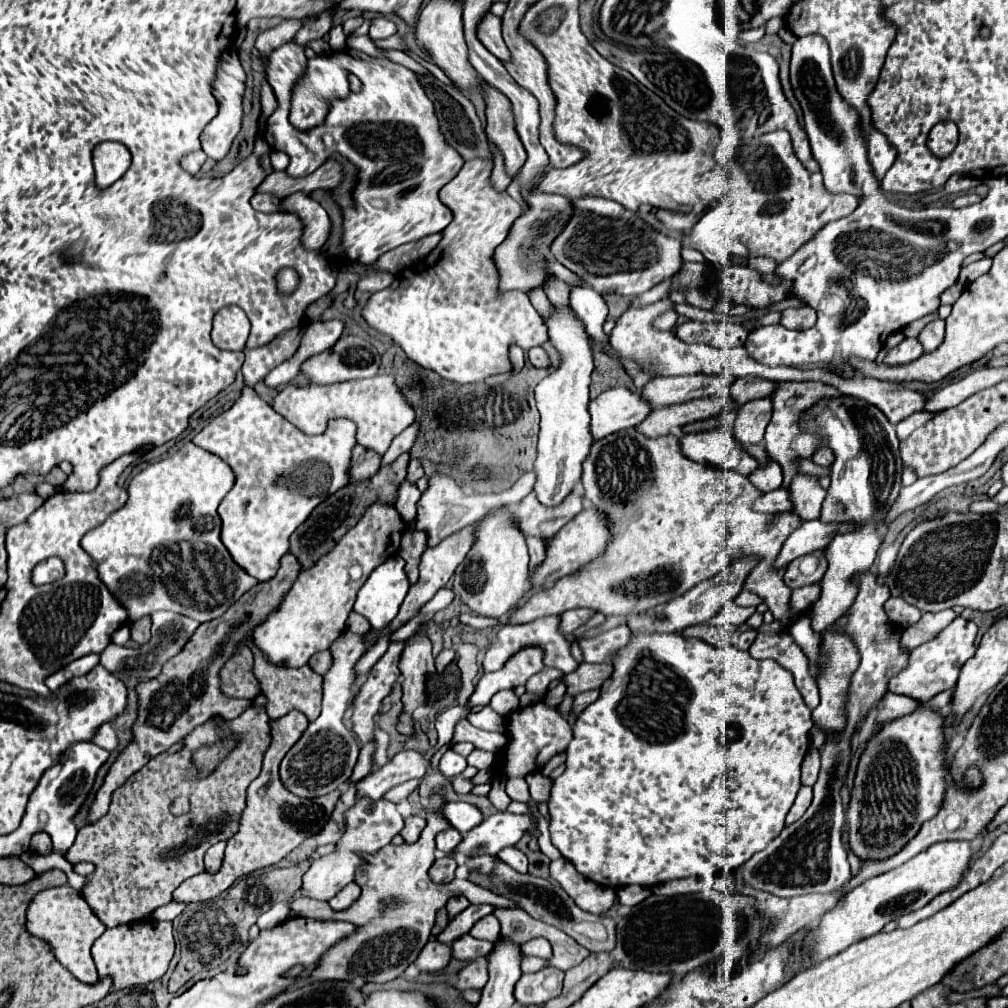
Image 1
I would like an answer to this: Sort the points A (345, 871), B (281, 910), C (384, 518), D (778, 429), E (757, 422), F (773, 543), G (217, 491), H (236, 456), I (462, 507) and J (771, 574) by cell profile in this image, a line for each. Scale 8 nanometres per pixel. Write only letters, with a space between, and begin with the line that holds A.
A
B
C
D
E
F J
G
H
I

